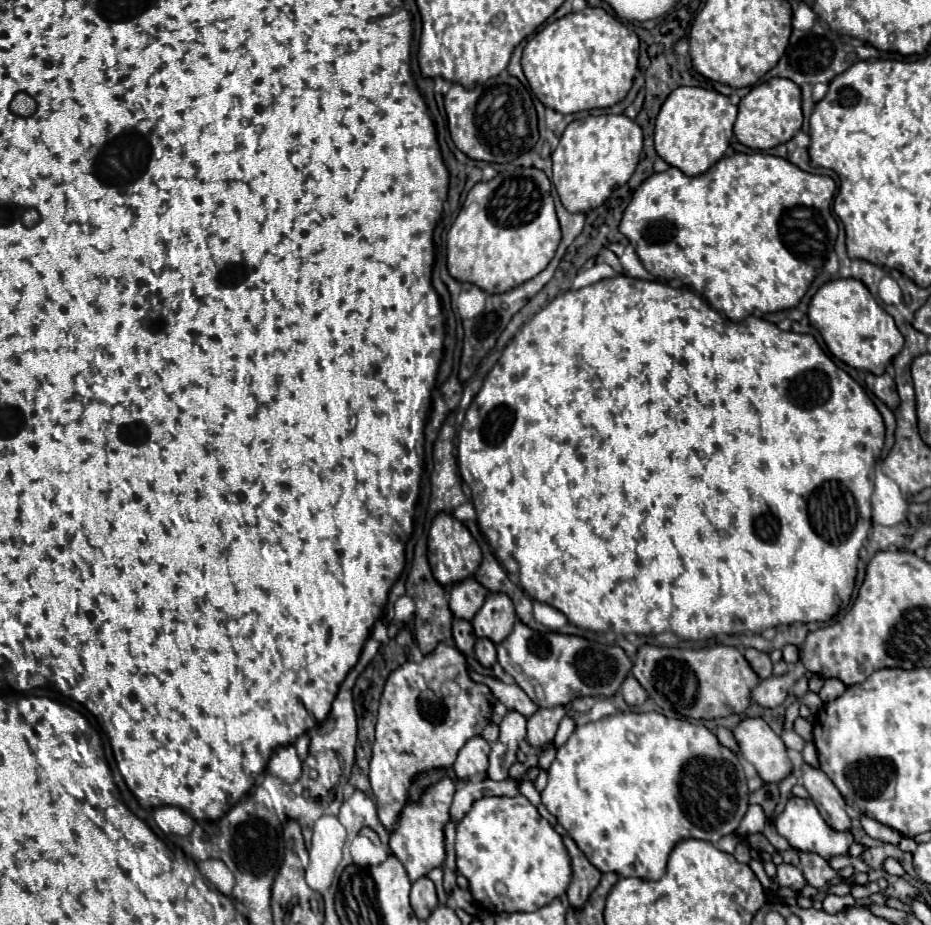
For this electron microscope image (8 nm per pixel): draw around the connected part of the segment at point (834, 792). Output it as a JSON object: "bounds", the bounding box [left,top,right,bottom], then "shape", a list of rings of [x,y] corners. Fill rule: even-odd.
{"bounds":[802,763,850,831],"shape":[[[802,763],[802,785],[810,793],[810,799],[830,827],[834,827],[836,831],[850,829],[846,801],[842,799],[842,795],[838,795],[838,789],[834,787],[834,783],[830,783],[828,775],[822,769]]]}

